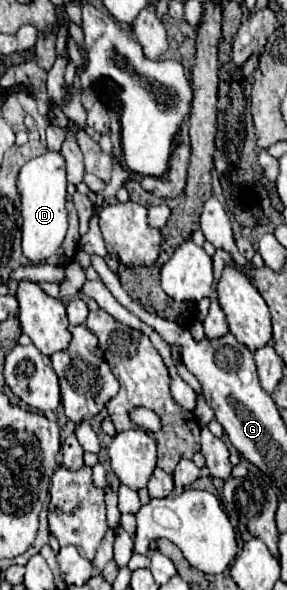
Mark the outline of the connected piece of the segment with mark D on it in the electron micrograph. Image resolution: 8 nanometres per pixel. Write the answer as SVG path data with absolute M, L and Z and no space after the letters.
M47 149L41 157L31 159L19 171L17 187L21 191L21 215L23 215L23 253L31 263L43 263L61 245L67 233L67 175L65 159L59 151Z

